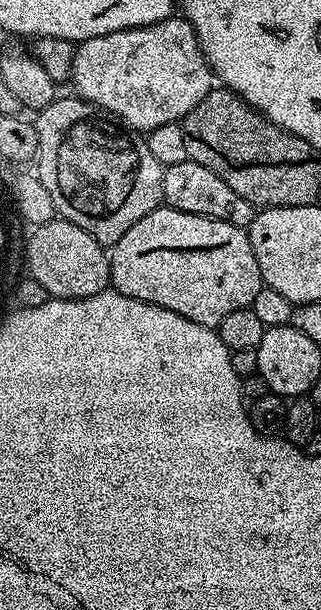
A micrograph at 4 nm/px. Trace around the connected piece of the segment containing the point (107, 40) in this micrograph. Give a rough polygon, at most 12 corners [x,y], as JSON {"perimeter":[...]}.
{"perimeter":[[183,16],[79,43],[73,86],[136,132],[214,88]]}

